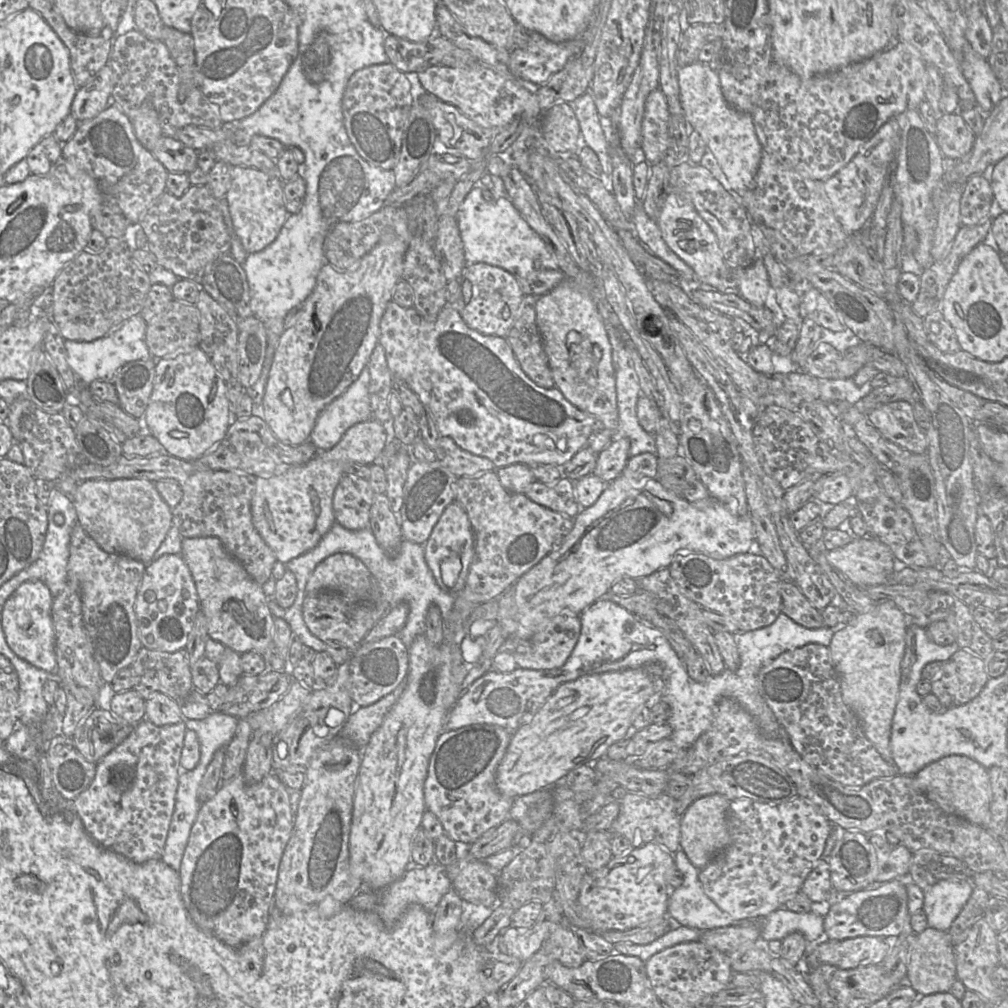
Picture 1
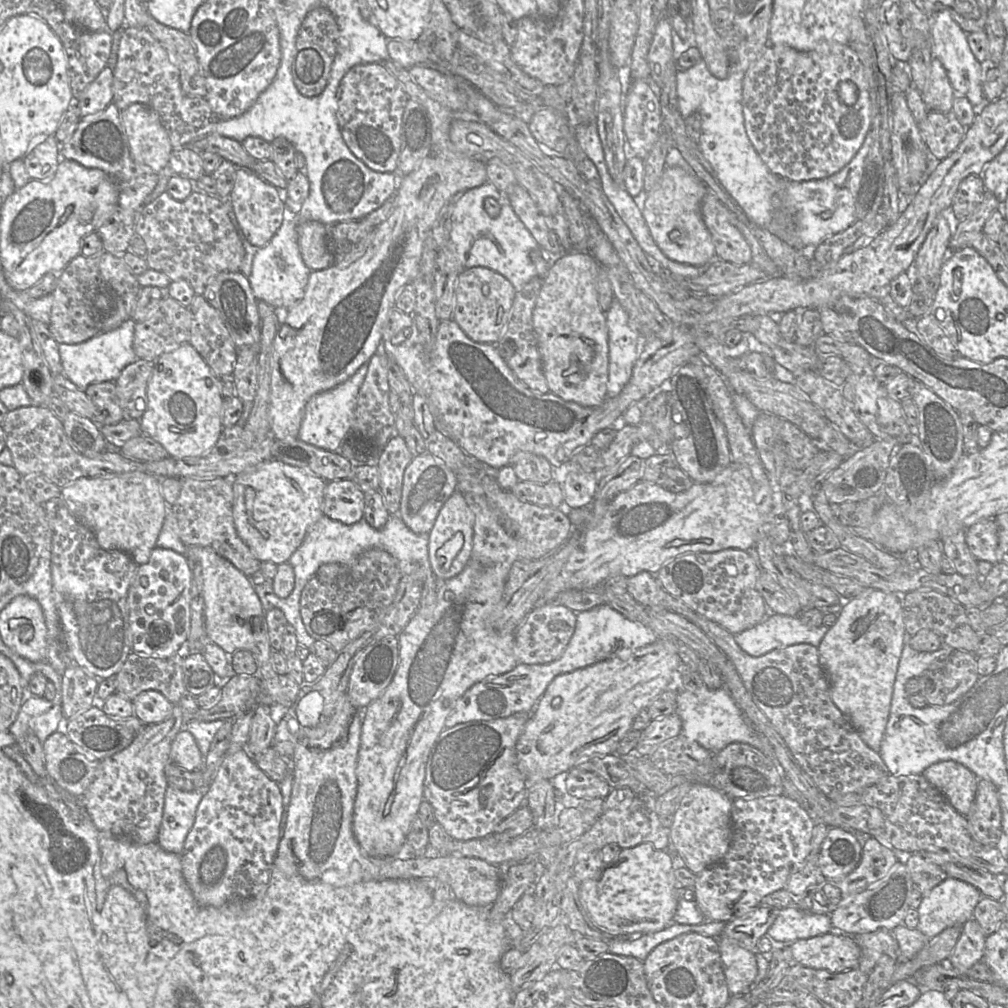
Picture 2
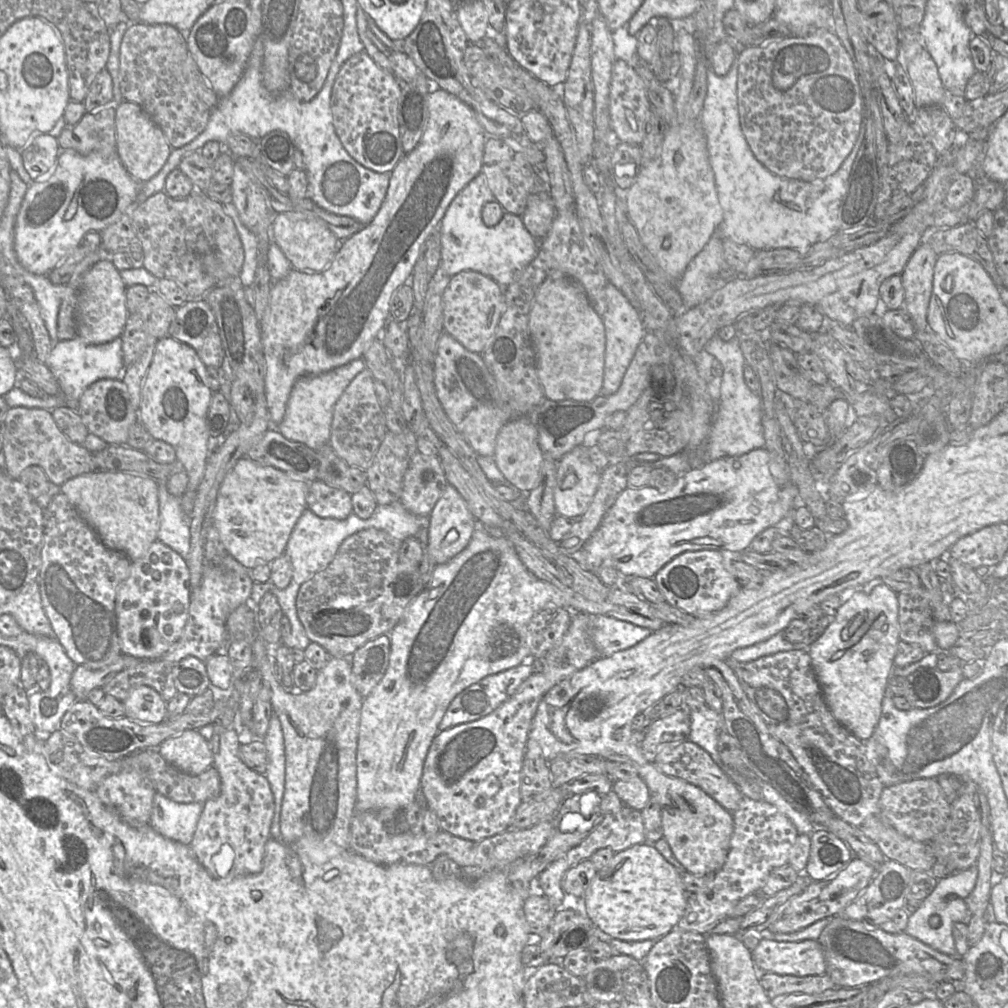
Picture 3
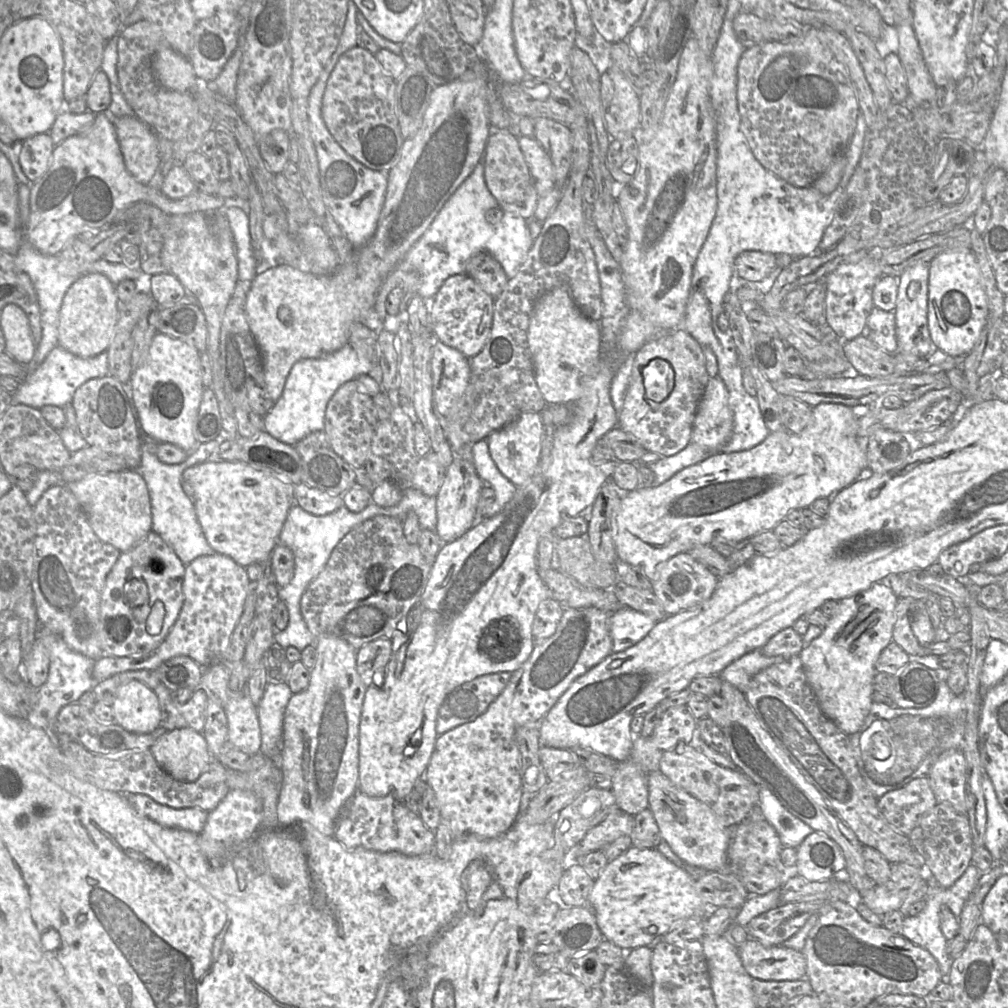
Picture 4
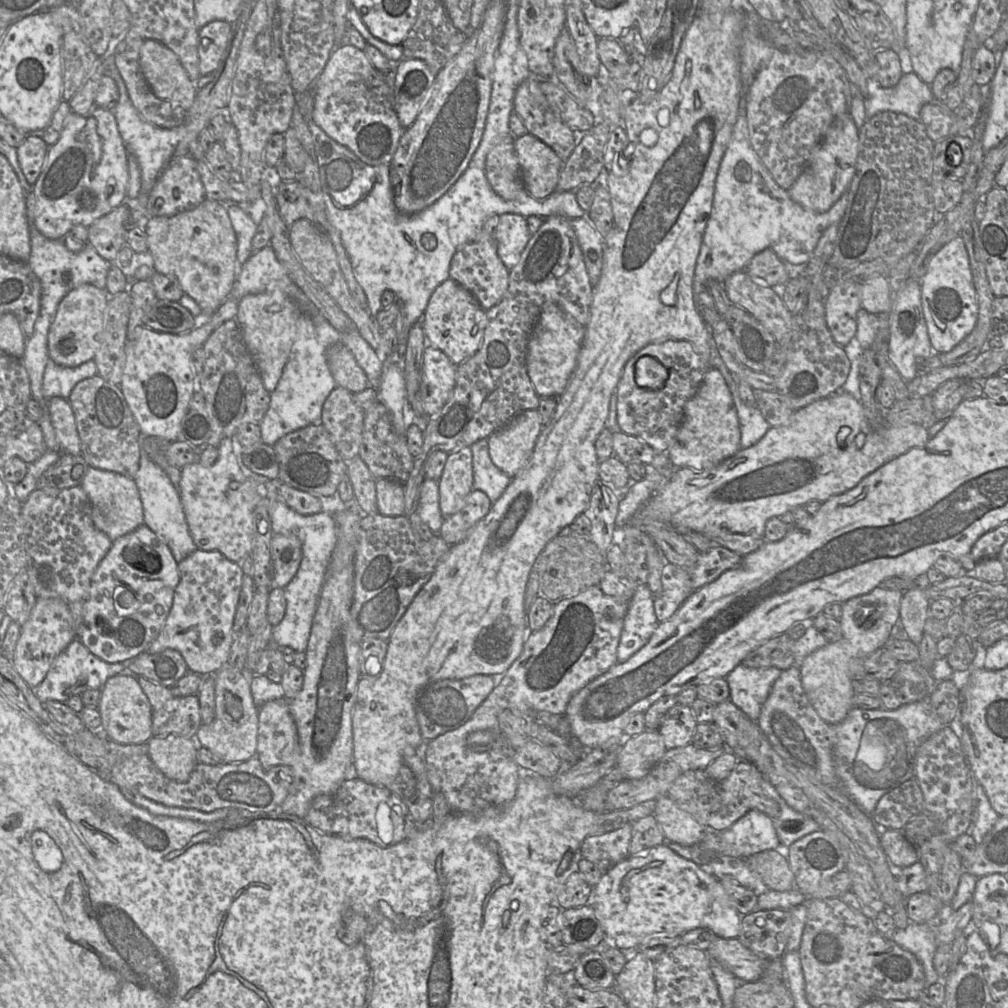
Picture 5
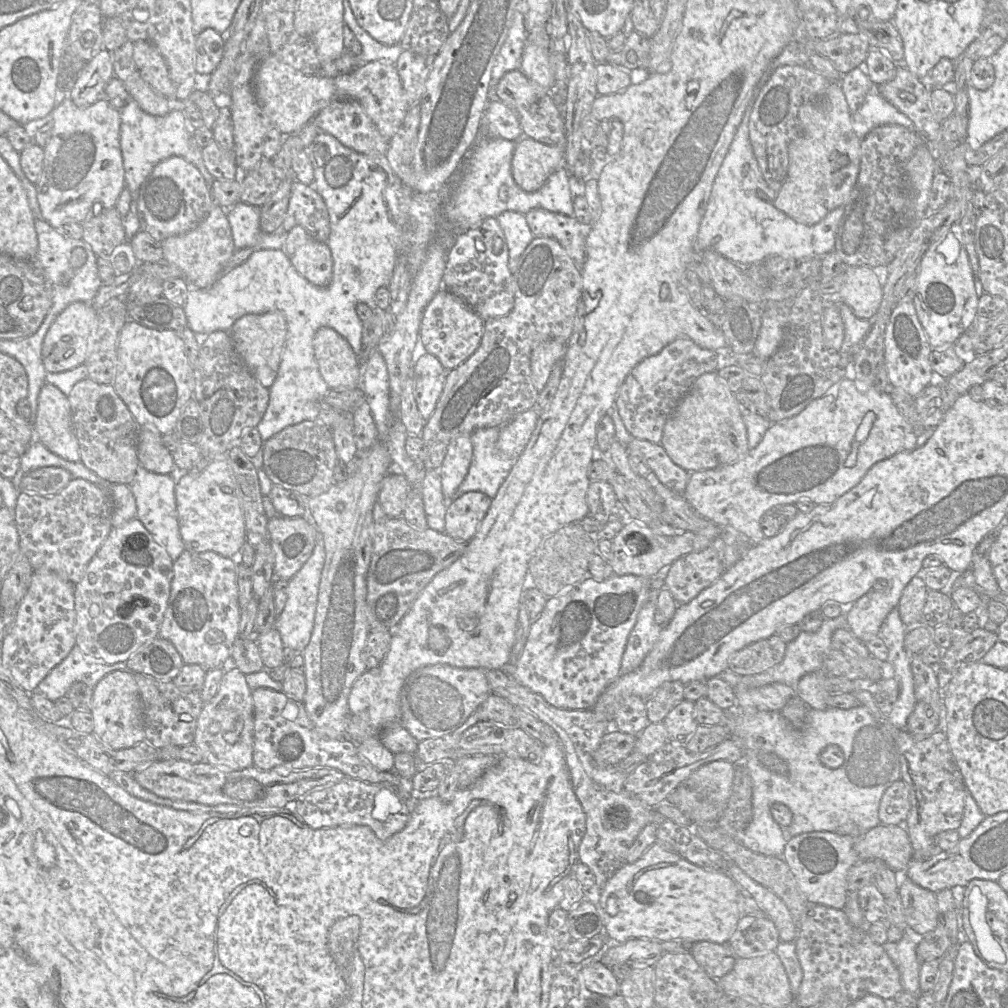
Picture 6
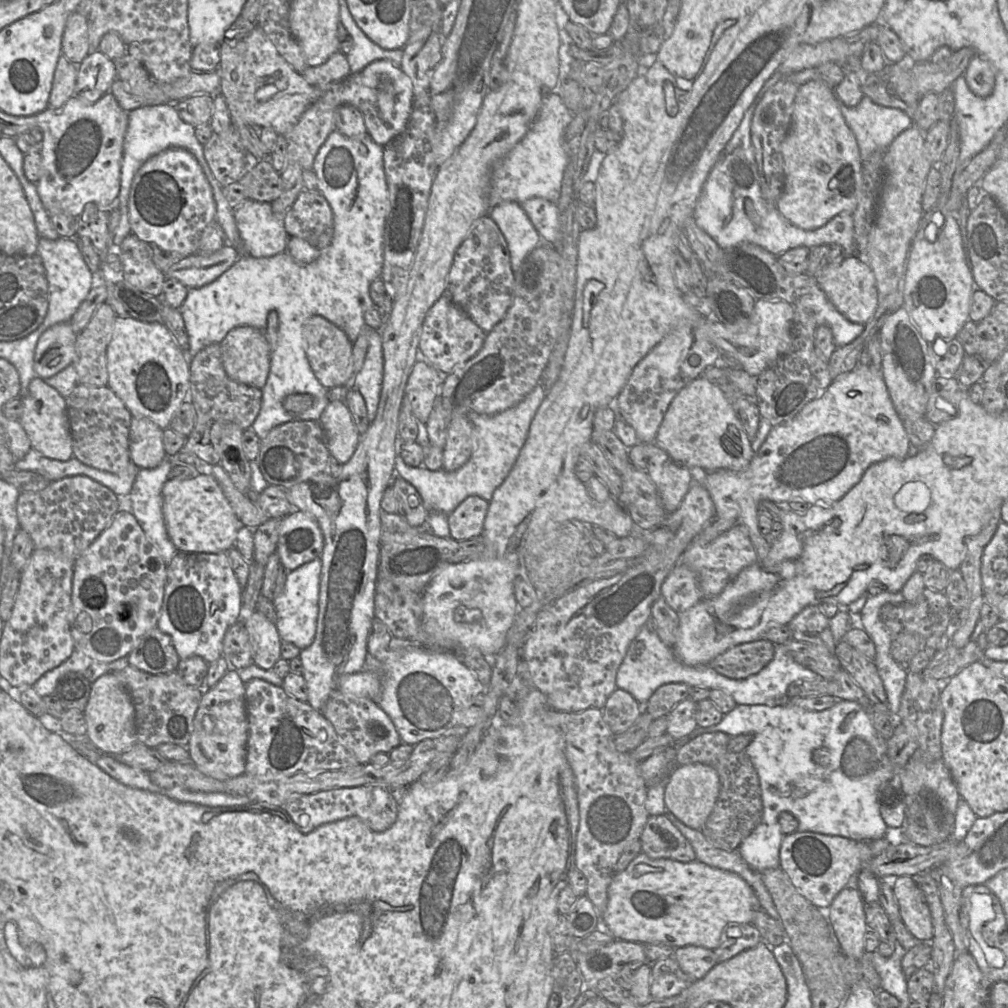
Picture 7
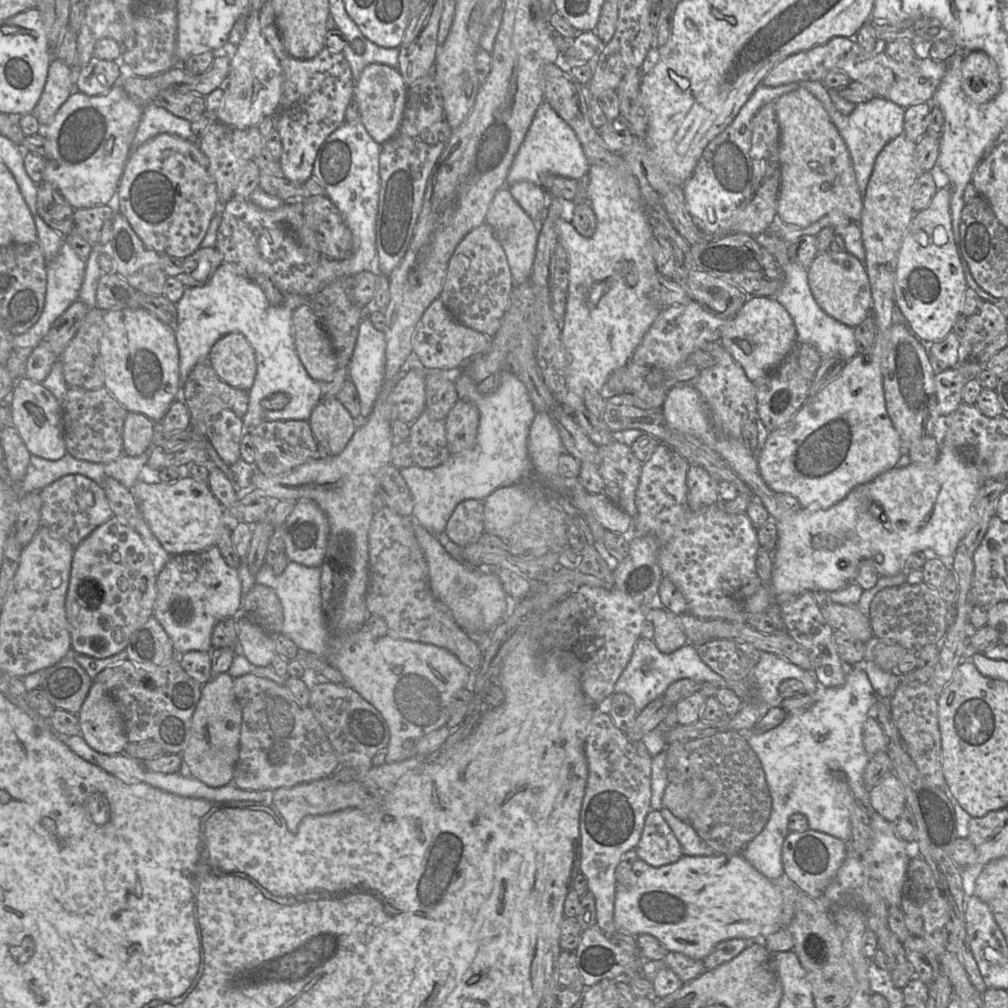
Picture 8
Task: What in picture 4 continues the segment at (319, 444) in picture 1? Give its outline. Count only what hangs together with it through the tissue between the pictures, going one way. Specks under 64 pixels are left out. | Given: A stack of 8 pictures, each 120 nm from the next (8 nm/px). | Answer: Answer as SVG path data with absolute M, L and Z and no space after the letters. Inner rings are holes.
M350 345L319 358L305 358L291 368L280 398L263 418L264 430L277 440L295 445L308 434L323 431L327 404L338 388L362 374L371 376L381 387L383 372L378 363L371 363Z

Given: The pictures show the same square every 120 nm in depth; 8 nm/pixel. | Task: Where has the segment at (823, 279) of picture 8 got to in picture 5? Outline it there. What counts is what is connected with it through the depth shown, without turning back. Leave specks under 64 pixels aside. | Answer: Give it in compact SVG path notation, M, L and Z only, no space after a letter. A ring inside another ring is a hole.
M876 276L861 282L861 307L866 311L879 314L892 309L892 300L888 279Z

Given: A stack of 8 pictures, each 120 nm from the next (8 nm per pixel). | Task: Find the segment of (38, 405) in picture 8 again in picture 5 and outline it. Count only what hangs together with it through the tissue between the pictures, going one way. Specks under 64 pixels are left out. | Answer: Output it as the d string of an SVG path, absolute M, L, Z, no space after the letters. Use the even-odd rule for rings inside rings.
M61 397L48 400L50 421L62 453L81 455L81 442L69 401Z

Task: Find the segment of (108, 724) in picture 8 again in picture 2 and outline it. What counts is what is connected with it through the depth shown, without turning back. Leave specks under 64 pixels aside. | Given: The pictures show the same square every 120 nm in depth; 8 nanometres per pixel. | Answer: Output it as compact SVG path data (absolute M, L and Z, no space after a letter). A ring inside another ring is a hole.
M156 690L141 692L132 700L132 704L134 716L144 725L163 722L170 716L174 706Z

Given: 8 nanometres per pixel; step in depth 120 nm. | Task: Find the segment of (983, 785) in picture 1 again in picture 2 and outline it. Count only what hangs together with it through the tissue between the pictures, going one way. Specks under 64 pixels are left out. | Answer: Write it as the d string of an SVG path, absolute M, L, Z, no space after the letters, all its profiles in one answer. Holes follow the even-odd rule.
M942 761L929 766L922 776L946 797L959 814L965 817L969 813L980 779L968 768L955 761Z

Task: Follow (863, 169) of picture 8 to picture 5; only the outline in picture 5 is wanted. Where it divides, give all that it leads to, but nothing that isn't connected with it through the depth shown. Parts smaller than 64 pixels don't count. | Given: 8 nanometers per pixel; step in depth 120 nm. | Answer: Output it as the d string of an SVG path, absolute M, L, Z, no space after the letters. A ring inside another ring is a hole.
M911 72L903 74L894 87L872 86L864 109L867 119L882 111L892 111L919 120L922 106L933 99L930 85Z

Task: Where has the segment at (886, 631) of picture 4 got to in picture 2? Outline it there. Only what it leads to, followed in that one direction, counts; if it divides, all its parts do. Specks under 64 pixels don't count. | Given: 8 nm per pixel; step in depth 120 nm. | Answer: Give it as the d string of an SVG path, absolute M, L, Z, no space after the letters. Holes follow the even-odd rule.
M867 589L859 596L844 601L837 621L828 629L817 647L819 662L829 682L833 703L850 721L863 742L878 754L889 719L893 687L904 643L901 595Z

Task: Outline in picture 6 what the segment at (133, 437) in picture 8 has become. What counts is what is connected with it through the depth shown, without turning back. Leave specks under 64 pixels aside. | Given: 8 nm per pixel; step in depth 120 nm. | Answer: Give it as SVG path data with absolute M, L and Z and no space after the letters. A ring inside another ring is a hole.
M140 427L137 439L137 455L140 465L142 465L145 469L150 472L157 473L157 474L171 474L174 478L175 484L178 482L179 477L181 476L181 472L187 471L180 471L178 467L175 466L175 463L172 458L172 454L165 448L162 443L162 435L155 431L154 428L146 428Z

